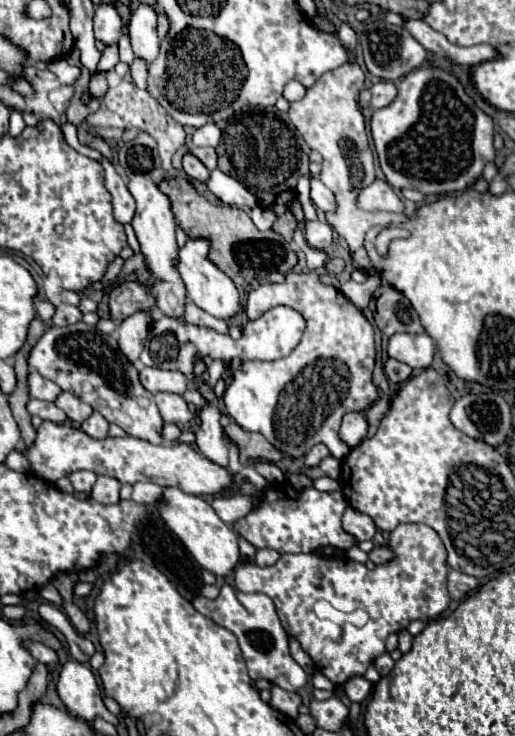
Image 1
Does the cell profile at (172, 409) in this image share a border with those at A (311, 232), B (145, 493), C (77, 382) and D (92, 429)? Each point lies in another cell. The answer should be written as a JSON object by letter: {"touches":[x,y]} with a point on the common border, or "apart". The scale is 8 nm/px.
{"A":"apart","B":"apart","C":{"touches":[158,409]},"D":"apart"}

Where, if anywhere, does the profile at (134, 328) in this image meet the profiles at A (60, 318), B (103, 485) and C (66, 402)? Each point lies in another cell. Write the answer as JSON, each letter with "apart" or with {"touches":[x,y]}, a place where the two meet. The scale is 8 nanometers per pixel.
{"A":"apart","B":"apart","C":"apart"}

